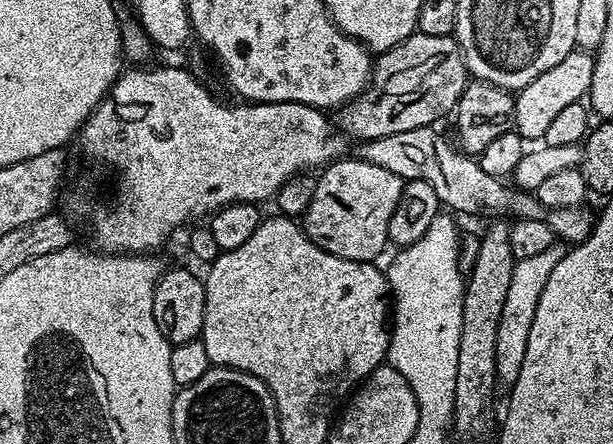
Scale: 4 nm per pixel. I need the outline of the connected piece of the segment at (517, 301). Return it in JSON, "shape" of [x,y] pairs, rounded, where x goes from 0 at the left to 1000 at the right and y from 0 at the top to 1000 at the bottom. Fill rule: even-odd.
{"shape":[[[905,554],[873,572],[869,581],[838,588],[835,626],[824,664],[822,698],[816,705],[814,741],[809,743],[808,824],[812,865],[835,869],[848,842],[848,824],[855,824],[855,788],[861,788],[861,750],[868,743],[868,716],[874,716],[874,689],[881,682],[881,662],[907,590],[914,590],[918,561]]]}

